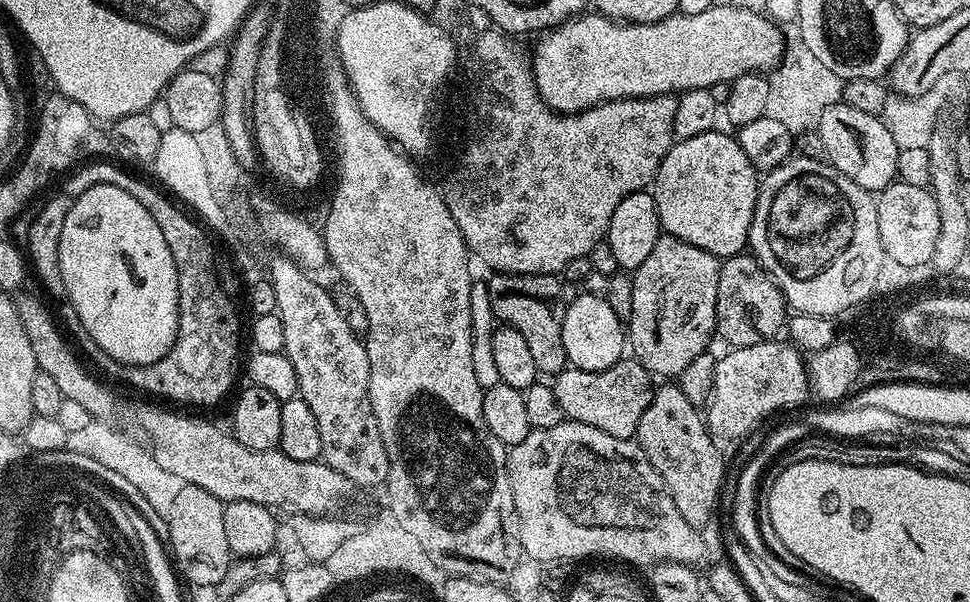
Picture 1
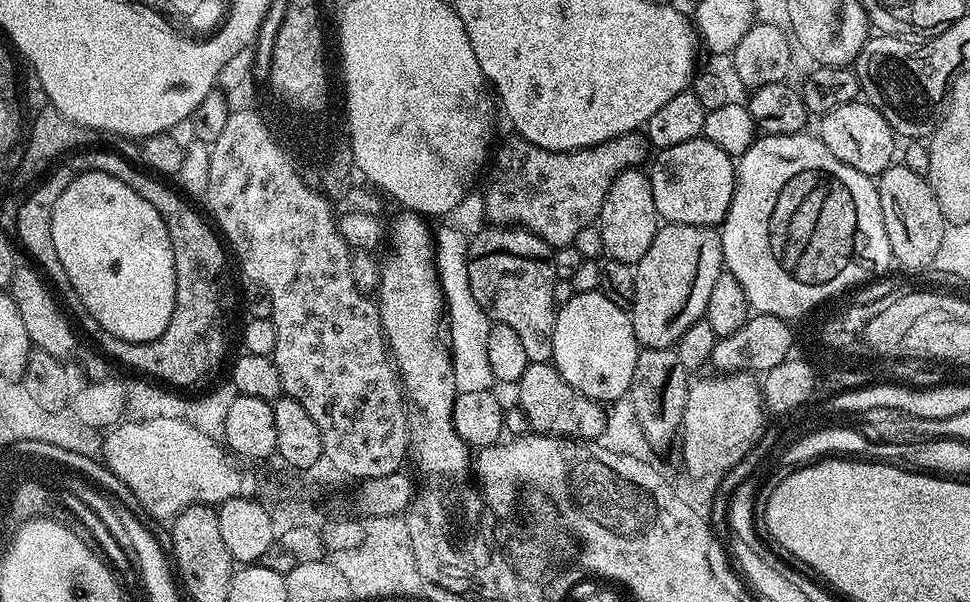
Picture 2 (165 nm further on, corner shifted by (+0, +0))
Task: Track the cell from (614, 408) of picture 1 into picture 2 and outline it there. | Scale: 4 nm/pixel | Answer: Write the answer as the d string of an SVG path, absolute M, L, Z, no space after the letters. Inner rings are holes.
M529 364L526 374L522 374L520 383L515 385L515 403L528 419L529 429L533 433L545 436L567 436L573 440L599 441L603 428L607 424L606 408L601 401L586 398L574 386L570 386L558 374L556 365Z

